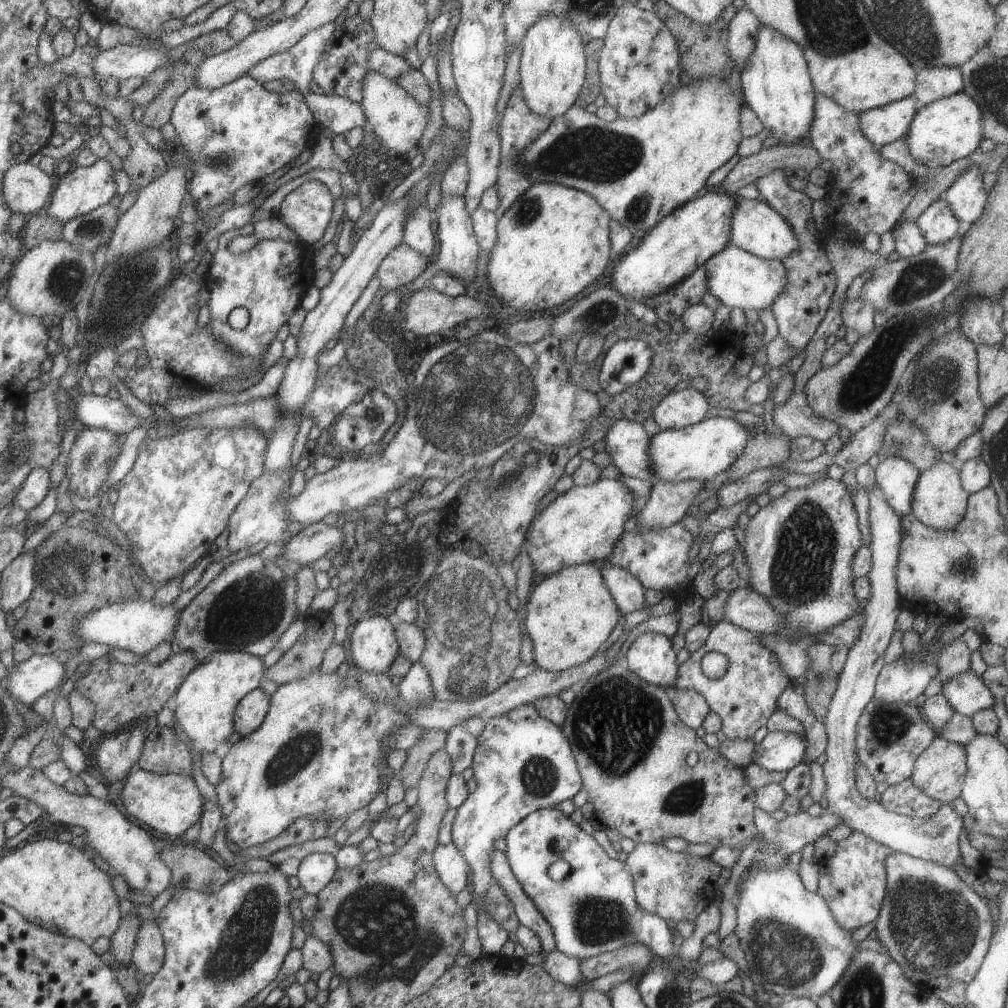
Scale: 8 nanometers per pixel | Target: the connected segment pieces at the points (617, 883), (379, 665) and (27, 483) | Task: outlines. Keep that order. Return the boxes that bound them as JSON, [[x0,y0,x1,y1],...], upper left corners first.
[[505,807,673,961],[347,616,400,674],[11,466,49,510]]

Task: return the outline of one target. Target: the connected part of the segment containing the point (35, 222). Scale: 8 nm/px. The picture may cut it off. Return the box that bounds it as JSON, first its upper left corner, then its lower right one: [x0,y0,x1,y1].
[21,208,61,249]

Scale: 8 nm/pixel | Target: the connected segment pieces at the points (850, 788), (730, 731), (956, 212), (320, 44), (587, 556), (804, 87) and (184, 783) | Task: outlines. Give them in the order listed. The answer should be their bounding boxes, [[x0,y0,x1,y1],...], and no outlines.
[[821,485,963,868],[675,620,791,739],[942,166,987,225],[245,22,336,94],[525,479,634,577],[740,24,816,146],[121,770,202,838]]

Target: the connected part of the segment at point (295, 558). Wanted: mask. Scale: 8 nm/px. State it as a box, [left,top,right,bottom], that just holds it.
[281,522,344,565]

